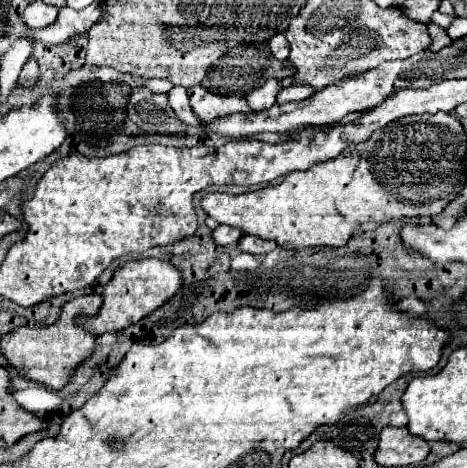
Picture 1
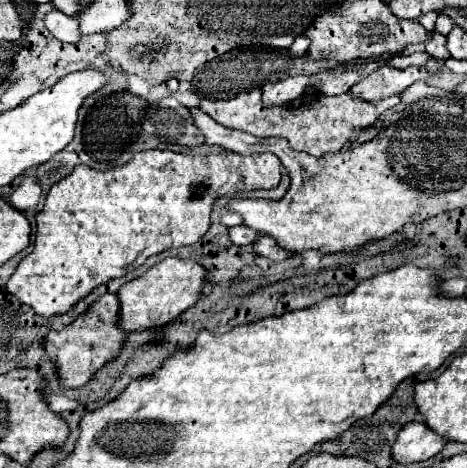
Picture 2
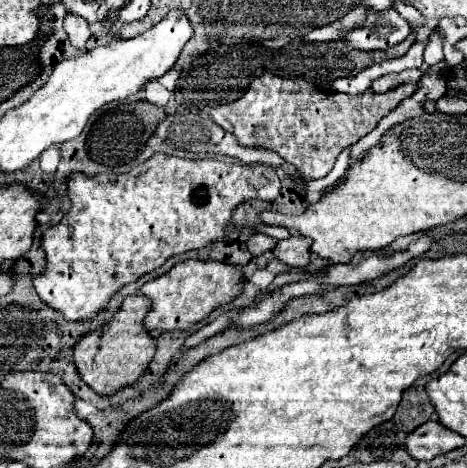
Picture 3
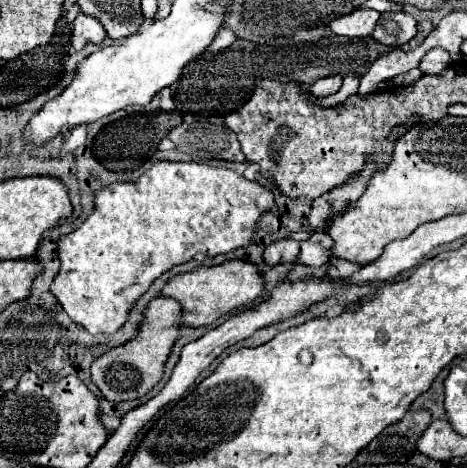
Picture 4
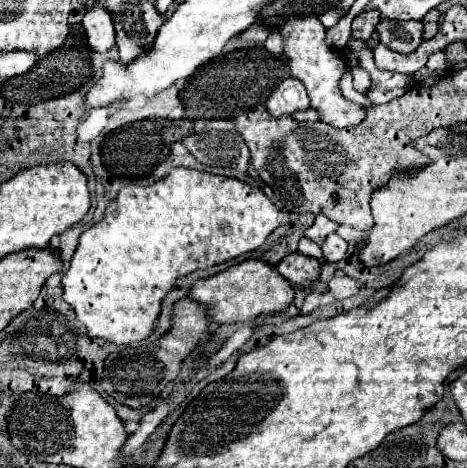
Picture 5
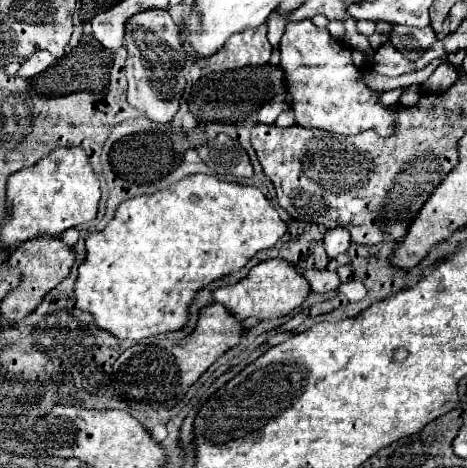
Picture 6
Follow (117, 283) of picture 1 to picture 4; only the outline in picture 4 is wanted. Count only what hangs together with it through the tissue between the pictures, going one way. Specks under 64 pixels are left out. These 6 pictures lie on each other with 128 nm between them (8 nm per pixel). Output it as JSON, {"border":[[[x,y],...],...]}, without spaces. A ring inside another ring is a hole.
{"border":[[[226,260],[220,266],[210,266],[210,268],[198,266],[190,272],[176,274],[162,288],[162,296],[168,296],[180,302],[182,306],[180,322],[182,326],[190,326],[190,328],[208,326],[214,320],[218,320],[218,316],[254,302],[260,294],[264,294],[262,274],[254,264],[246,260]]]}

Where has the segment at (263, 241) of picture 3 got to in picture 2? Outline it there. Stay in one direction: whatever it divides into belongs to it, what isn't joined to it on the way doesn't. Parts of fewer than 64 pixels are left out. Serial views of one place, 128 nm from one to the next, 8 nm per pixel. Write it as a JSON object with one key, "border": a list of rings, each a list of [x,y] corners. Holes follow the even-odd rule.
{"border":[[[232,226],[228,230],[228,236],[230,236],[232,244],[244,246],[244,244],[252,244],[258,238],[258,232],[254,232],[252,228],[246,228],[246,226]]]}

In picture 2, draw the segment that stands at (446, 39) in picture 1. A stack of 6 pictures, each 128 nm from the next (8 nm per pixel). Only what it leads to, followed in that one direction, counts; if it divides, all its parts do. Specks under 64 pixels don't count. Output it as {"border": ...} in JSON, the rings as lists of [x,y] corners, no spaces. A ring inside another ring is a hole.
{"border":[[[432,32],[430,42],[426,42],[426,52],[432,54],[438,60],[446,60],[448,58],[448,48],[446,48],[446,36],[442,36],[440,32]]]}

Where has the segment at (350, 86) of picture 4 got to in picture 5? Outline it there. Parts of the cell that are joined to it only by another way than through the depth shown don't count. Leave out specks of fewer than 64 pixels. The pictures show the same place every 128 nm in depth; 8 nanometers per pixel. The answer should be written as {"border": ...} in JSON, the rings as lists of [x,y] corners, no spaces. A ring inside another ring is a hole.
{"border":[[[360,66],[352,68],[350,72],[352,72],[354,88],[356,88],[358,92],[368,90],[368,86],[370,86],[370,74],[368,74],[364,68],[360,68]],[[286,78],[282,84],[270,94],[266,108],[270,110],[272,116],[282,116],[282,114],[294,114],[300,110],[308,110],[308,96],[304,84],[300,84],[296,78]]]}

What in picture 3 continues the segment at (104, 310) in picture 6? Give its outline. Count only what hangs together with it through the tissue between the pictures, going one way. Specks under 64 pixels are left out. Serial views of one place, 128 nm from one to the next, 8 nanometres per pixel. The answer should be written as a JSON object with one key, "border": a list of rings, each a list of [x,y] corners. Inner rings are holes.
{"border":[[[162,152],[150,156],[126,174],[72,174],[68,178],[70,210],[64,214],[60,224],[50,226],[42,236],[46,268],[40,274],[32,274],[34,292],[46,306],[60,312],[64,318],[88,320],[104,308],[118,288],[156,270],[166,258],[224,240],[224,226],[228,224],[234,206],[242,200],[276,200],[278,194],[280,180],[274,168],[230,164],[212,158],[184,160]]]}

